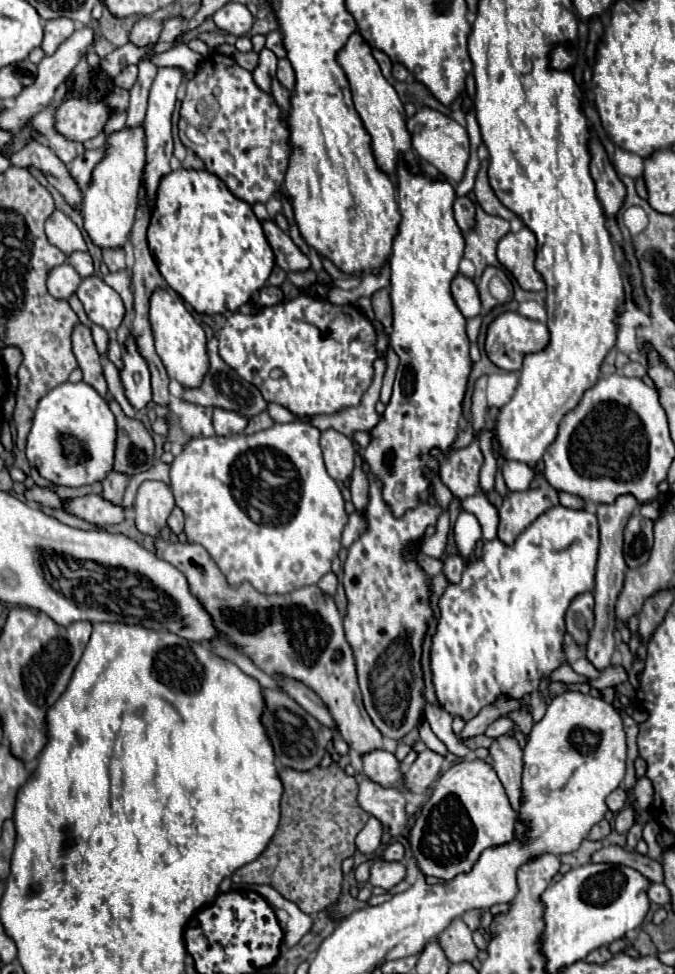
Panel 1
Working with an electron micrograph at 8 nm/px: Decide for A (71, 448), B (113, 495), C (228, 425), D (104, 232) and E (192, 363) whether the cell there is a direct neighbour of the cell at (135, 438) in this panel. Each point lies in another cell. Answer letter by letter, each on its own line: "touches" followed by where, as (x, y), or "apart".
A: touches (116, 430)
B: touches (121, 472)
C: apart
D: apart
E: apart

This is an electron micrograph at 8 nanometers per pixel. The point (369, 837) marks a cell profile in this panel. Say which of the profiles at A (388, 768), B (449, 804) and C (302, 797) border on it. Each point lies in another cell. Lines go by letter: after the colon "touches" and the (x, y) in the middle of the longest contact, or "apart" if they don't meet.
A: apart
B: apart
C: touches (358, 833)

